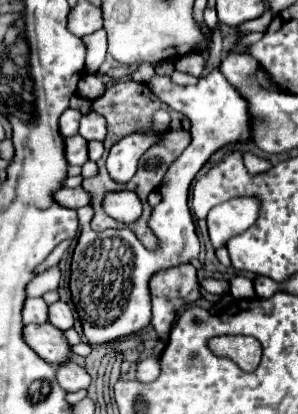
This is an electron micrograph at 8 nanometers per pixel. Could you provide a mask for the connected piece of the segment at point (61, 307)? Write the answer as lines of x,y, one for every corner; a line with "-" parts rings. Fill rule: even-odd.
58,300
54,304
48,306
48,322
54,324
56,328
60,330
68,330
74,326
74,316
72,316
72,310
66,302

